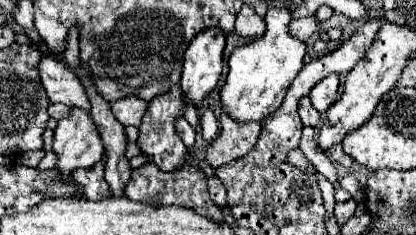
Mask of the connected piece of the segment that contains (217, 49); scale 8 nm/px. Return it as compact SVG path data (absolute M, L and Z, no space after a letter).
M208 27L208 31L196 35L196 39L188 45L180 87L190 103L198 105L216 87L222 73L224 45L226 39L220 31L216 31L216 27Z

